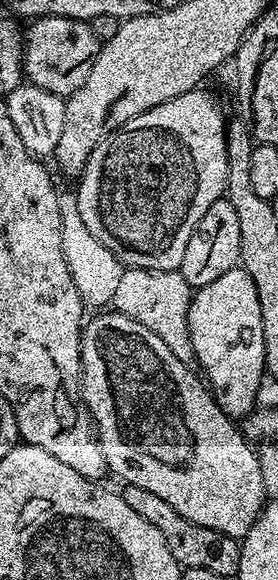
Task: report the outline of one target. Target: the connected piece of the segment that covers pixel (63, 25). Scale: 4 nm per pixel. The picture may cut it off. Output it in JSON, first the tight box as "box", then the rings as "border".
{"box":[23,17,102,99],"border":[[[39,17],[23,37],[23,73],[28,84],[68,99],[91,71],[102,42],[84,21],[66,17]]]}

